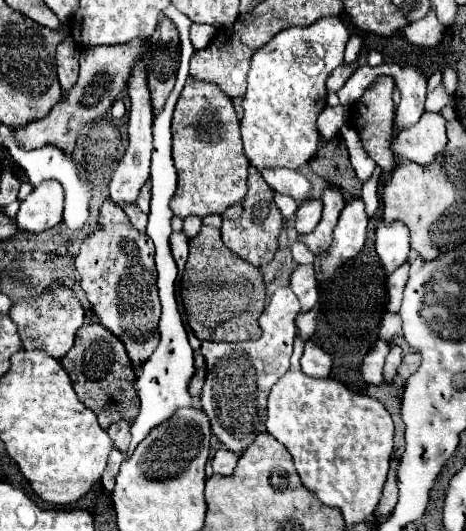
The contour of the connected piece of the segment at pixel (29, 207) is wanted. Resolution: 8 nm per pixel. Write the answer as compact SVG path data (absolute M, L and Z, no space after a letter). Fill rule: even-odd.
M43 181L21 203L17 225L23 231L39 233L55 227L63 217L63 189L59 181Z

